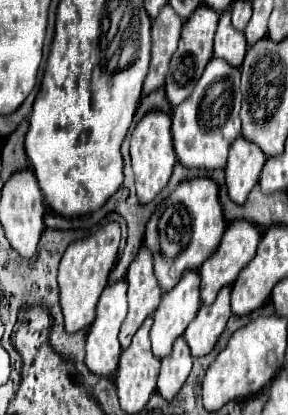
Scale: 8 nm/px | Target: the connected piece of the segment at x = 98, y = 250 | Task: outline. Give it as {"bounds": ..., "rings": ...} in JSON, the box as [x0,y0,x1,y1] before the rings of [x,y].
{"bounds":[58,221,120,333],"rings":[[[116,221],[104,225],[90,237],[78,239],[68,245],[62,255],[58,269],[58,287],[60,287],[60,307],[64,313],[64,329],[68,333],[76,333],[84,327],[90,327],[94,321],[96,303],[108,283],[108,273],[112,271],[118,257],[120,243],[120,225]]]}

